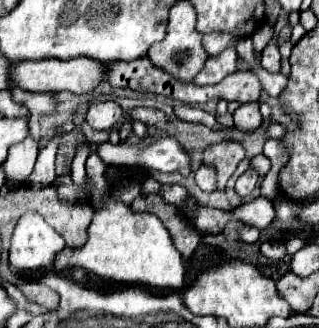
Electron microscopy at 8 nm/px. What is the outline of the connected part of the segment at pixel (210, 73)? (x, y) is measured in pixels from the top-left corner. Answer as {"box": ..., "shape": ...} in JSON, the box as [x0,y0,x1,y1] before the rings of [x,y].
{"box":[194,47,238,85],"shape":[[[232,47],[224,49],[216,57],[208,57],[202,71],[194,77],[194,83],[198,83],[198,85],[216,85],[216,83],[220,83],[226,75],[236,71],[236,61],[238,61],[238,55],[236,55],[236,49],[232,49]]]}

